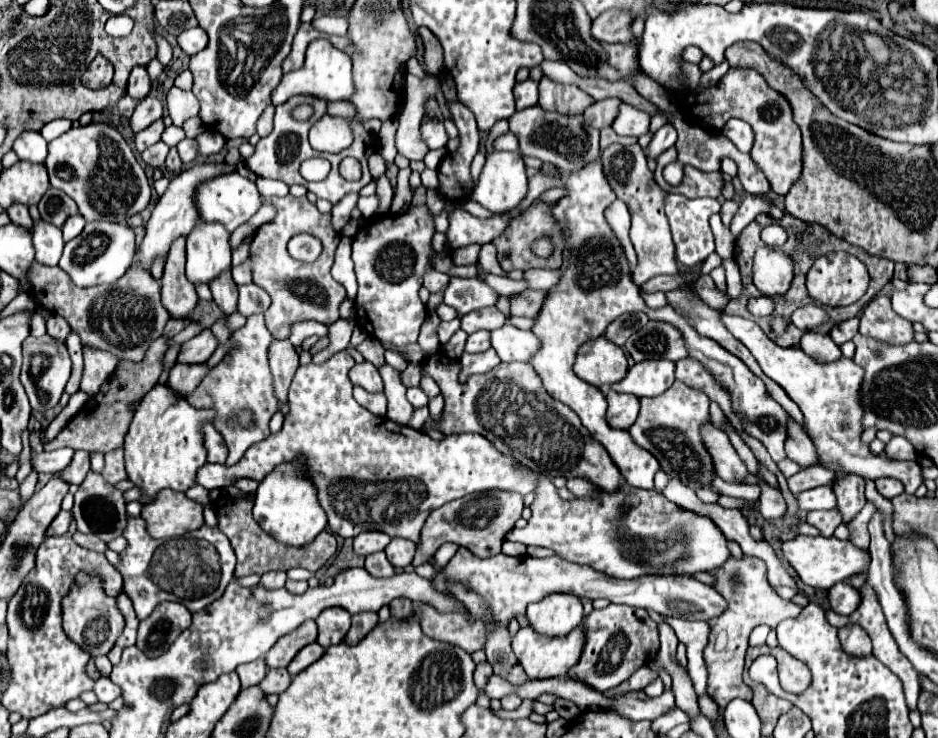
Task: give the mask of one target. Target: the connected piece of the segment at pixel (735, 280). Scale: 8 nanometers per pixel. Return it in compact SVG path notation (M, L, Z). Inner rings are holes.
M723 260L723 266L725 266L725 272L727 272L727 294L729 296L739 296L743 292L739 266L733 260Z

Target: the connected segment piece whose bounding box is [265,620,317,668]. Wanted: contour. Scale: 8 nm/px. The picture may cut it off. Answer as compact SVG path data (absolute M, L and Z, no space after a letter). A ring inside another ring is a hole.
M307 620L303 628L297 628L295 632L283 636L283 640L279 640L279 644L275 644L271 652L267 652L265 662L269 668L285 668L303 646L315 640L317 640L317 624L313 620Z

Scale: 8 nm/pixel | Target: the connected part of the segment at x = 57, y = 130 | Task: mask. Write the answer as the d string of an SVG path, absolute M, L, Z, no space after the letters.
M56 119L47 123L40 132L45 140L50 142L51 140L59 137L63 132L69 130L71 126L72 121L68 119Z

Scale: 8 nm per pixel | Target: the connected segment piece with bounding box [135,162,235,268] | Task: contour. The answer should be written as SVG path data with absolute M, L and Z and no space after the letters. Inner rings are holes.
M213 162L195 164L195 166L179 172L171 180L167 192L159 198L159 202L157 202L157 206L155 206L155 210L153 210L149 222L147 222L147 234L145 234L145 240L141 242L141 246L139 246L137 254L135 254L135 262L141 264L143 268L151 268L151 262L153 262L153 258L157 254L167 256L171 240L175 240L175 236L181 236L181 234L187 236L187 232L191 232L191 228L199 220L199 212L195 208L195 192L197 192L197 188L203 182L207 182L207 180L211 180L215 176L223 176L223 174L231 174L231 172L235 172L235 166L231 166L227 162L223 162L223 164L213 164Z

